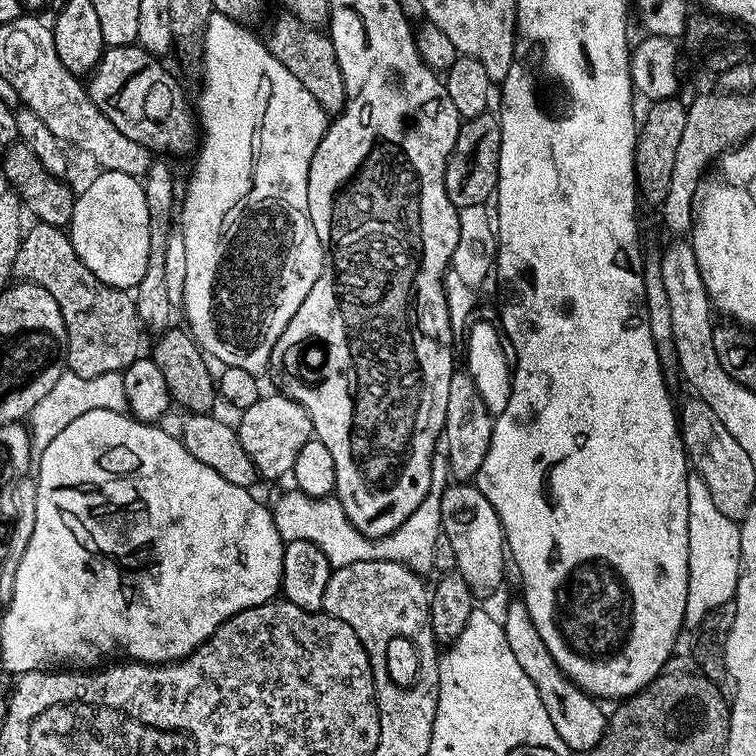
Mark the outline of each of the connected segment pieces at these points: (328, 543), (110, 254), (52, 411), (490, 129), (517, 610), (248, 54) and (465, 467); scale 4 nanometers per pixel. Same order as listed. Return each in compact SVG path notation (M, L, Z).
M299 490L281 491L277 504L272 506L271 510L276 529L282 539L286 542L289 540L314 542L314 546L318 546L322 554L326 554L333 569L350 566L354 562L393 560L421 574L433 571L434 542L438 542L438 538L442 535L439 495L430 494L422 498L422 506L418 506L418 510L414 510L414 514L410 514L410 518L406 518L406 522L402 522L398 530L394 530L389 536L375 538L359 532L346 518L339 500L331 495L317 498Z
M101 171L84 188L84 193L76 196L76 205L70 225L72 245L86 262L86 266L106 286L114 286L125 290L134 290L138 282L142 282L142 274L146 274L146 262L150 258L150 214L146 210L146 194L143 183L137 177L121 172Z
M67 370L54 382L50 394L42 398L34 406L28 417L29 436L31 438L31 460L32 463L39 463L41 454L54 442L58 434L66 430L74 422L74 418L82 418L90 410L114 410L115 412L128 412L126 389L123 386L121 373L111 372L110 374L98 374L98 378L78 378L78 374Z
M495 111L483 112L461 123L454 150L446 162L446 194L450 194L450 202L454 202L457 210L487 205L495 197L501 146L502 126Z
M516 598L508 604L508 609L502 615L506 642L510 642L510 651L514 658L518 658L518 666L530 682L534 682L534 690L538 690L538 698L542 698L542 706L546 706L546 714L550 714L550 722L554 730L566 742L569 753L587 754L591 748L598 746L602 734L608 725L609 713L605 705L595 696L584 692L573 680L568 677L554 662L550 650L546 650L546 642L542 642L537 627L534 626L534 618L530 618L530 610L523 598Z
M214 14L208 20L204 31L204 89L200 92L200 108L198 104L198 120L202 125L202 143L198 148L200 157L196 160L188 193L185 196L183 193L182 203L178 208L178 229L185 236L186 242L187 265L182 312L188 319L187 331L213 361L221 360L219 363L229 368L250 370L250 374L260 378L263 377L263 372L265 375L269 371L268 359L272 356L282 330L286 330L290 318L294 318L298 306L302 306L302 298L310 294L310 286L318 282L326 263L324 245L320 243L312 219L308 217L308 175L314 150L318 150L318 142L328 129L330 116L322 110L322 106L318 106L318 102L314 102L314 94L310 94L310 90L306 90L306 86L302 86L302 82L298 82L298 78L294 78L294 74L290 74L290 70L286 70L286 66L282 66L282 62L278 62L278 58L268 52L267 43L261 37L259 40L252 30L228 16Z
M455 371L450 380L449 397L446 400L446 422L442 433L446 446L446 462L449 475L457 483L467 483L480 472L482 462L489 453L490 438L493 436L494 417L488 412L484 400L467 371Z

